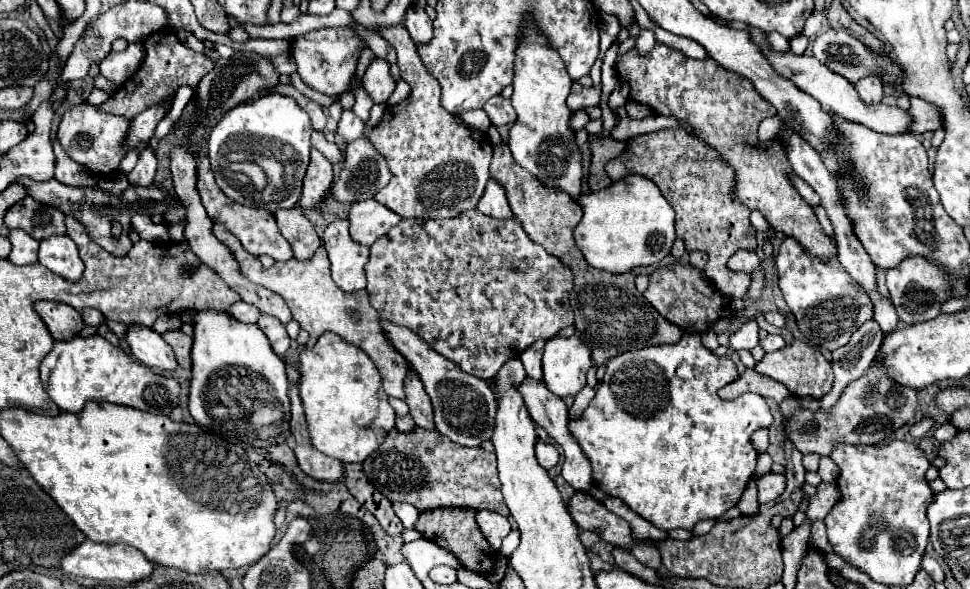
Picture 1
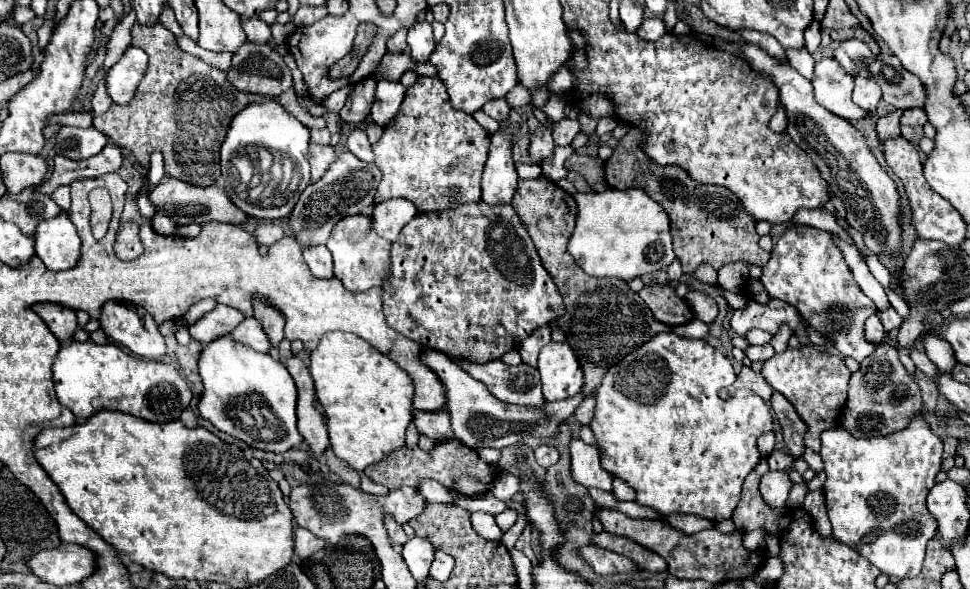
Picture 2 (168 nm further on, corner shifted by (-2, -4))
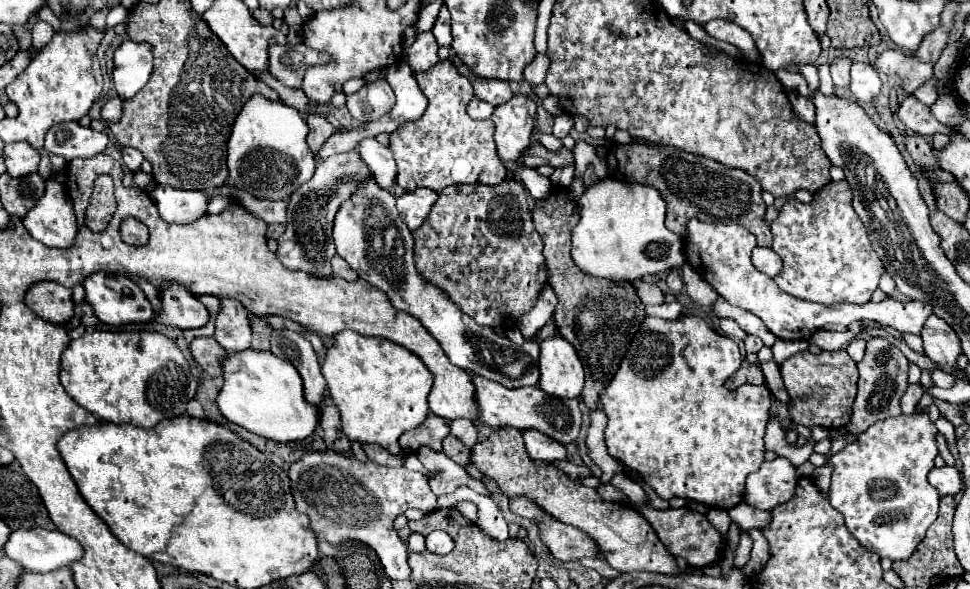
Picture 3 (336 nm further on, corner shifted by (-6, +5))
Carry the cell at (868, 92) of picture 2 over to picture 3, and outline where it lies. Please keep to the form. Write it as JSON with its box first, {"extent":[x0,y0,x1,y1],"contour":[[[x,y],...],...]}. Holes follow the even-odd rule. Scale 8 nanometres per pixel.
{"extent":[850,63,880,103],"contour":[[[854,63],[850,71],[850,91],[858,103],[872,101],[880,91],[880,75],[870,63]]]}

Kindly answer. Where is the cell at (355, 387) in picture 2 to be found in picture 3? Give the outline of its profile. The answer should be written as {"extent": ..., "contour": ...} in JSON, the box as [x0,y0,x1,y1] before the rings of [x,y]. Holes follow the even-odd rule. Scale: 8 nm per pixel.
{"extent":[322,331,432,453],"contour":[[[340,331],[334,335],[334,345],[326,349],[322,375],[340,411],[342,433],[348,441],[358,441],[360,445],[376,443],[390,453],[402,453],[398,443],[400,435],[418,427],[428,415],[426,397],[432,389],[430,371],[414,353],[388,339]]]}

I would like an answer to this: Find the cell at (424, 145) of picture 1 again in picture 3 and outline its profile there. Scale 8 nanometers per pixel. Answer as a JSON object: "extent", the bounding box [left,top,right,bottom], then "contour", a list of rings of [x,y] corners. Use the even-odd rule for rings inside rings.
{"extent":[390,59,508,191],"contour":[[[446,59],[424,73],[416,73],[416,81],[428,99],[428,107],[420,119],[406,121],[390,133],[390,151],[398,167],[396,185],[402,191],[414,191],[418,187],[442,191],[448,185],[460,183],[498,185],[504,181],[508,171],[496,155],[492,139],[494,123],[474,121],[466,113],[466,105],[474,97],[470,79],[460,75],[452,61]]]}

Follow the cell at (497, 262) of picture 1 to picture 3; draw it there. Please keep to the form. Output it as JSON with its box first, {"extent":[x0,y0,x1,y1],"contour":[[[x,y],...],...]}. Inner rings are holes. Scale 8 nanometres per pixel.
{"extent":[412,178,548,329],"contour":[[[505,178],[492,187],[486,185],[452,185],[438,193],[426,221],[412,231],[414,261],[418,273],[428,285],[440,287],[462,313],[472,317],[478,325],[512,329],[518,319],[526,315],[548,285],[548,269],[542,257],[542,239],[534,229],[528,209],[528,195],[522,183]]]}

